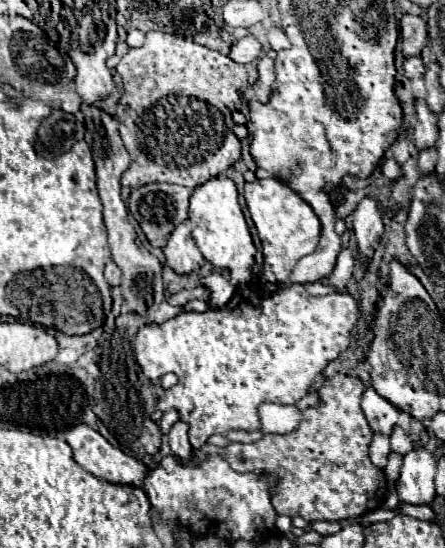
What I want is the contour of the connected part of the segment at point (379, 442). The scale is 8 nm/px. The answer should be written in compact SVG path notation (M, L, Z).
M375 434L373 442L369 444L369 458L377 468L383 468L387 464L387 456L389 456L391 448L389 448L389 438L385 438L383 434Z

